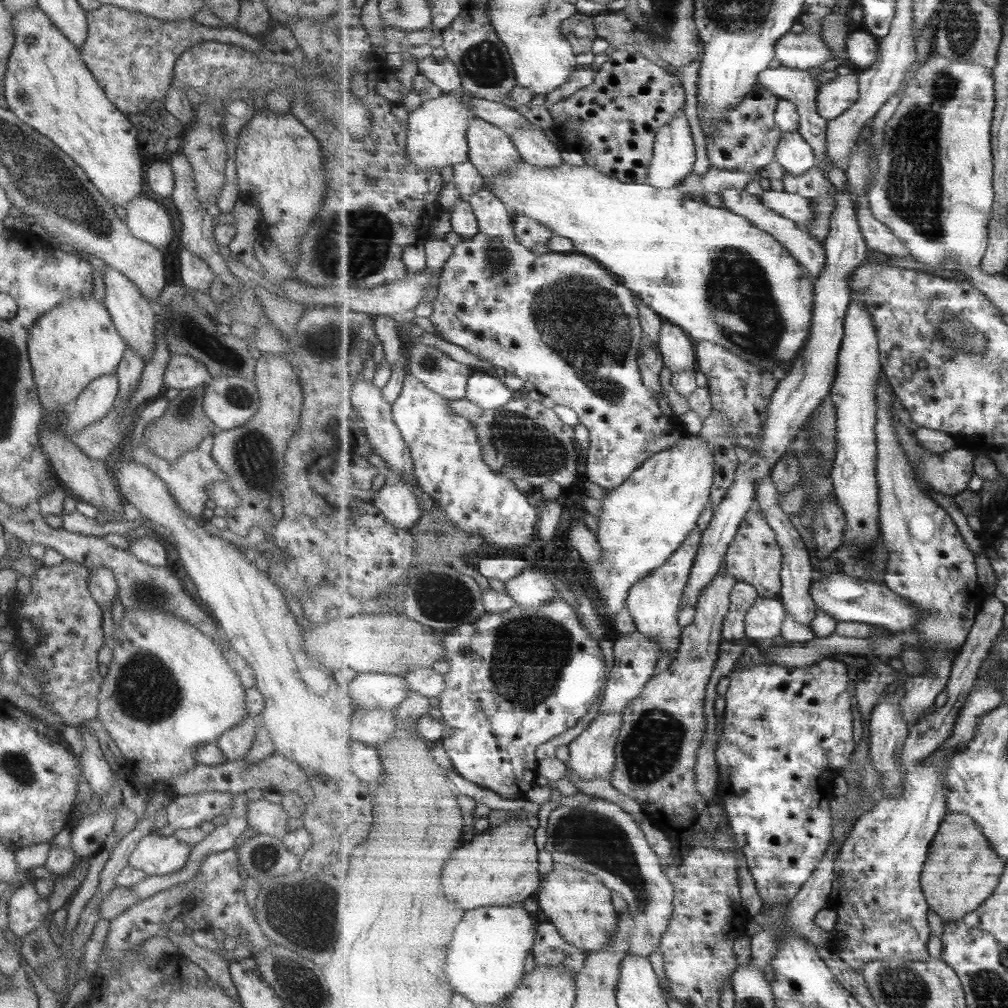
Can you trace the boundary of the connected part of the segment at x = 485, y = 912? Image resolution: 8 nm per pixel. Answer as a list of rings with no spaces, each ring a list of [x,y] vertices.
[[[523,904],[511,906],[486,906],[467,911],[451,940],[445,974],[453,992],[461,993],[475,1006],[493,1006],[519,989],[525,976],[525,960],[534,949],[540,919]]]

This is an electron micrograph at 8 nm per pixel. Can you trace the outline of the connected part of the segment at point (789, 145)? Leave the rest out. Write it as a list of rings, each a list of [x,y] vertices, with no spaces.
[[[799,131],[782,133],[776,161],[791,174],[807,172],[817,164],[814,148]]]

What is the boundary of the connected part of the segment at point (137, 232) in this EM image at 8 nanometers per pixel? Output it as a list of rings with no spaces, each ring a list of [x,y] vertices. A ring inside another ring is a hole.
[[[139,194],[127,203],[125,212],[124,223],[135,238],[162,250],[171,242],[173,220],[163,204]]]

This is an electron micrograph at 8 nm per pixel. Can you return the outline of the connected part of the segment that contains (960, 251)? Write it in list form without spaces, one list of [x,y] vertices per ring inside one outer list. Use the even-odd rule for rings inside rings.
[[[935,48],[935,52],[933,52],[933,56],[929,61],[921,63],[918,68],[918,72],[916,72],[914,80],[910,82],[910,88],[906,90],[906,96],[903,97],[902,104],[900,104],[899,109],[897,109],[897,113],[893,115],[893,119],[891,122],[887,123],[886,128],[886,141],[883,145],[883,152],[879,155],[879,170],[878,174],[876,174],[876,181],[873,185],[871,185],[867,198],[871,203],[871,210],[877,220],[880,220],[882,223],[885,223],[894,233],[899,240],[906,246],[906,249],[909,251],[909,255],[915,259],[915,261],[919,261],[919,263],[923,263],[931,268],[941,268],[941,264],[945,264],[949,269],[958,269],[958,270],[966,270],[966,268],[977,268],[982,265],[983,258],[987,253],[987,249],[990,245],[990,222],[994,218],[994,204],[996,199],[996,192],[994,189],[994,150],[992,149],[992,124],[995,118],[995,105],[996,105],[996,80],[994,79],[994,74],[992,73],[991,68],[987,68],[986,66],[981,66],[978,62],[957,62],[951,61],[941,55],[941,53],[937,52],[937,48]]]

